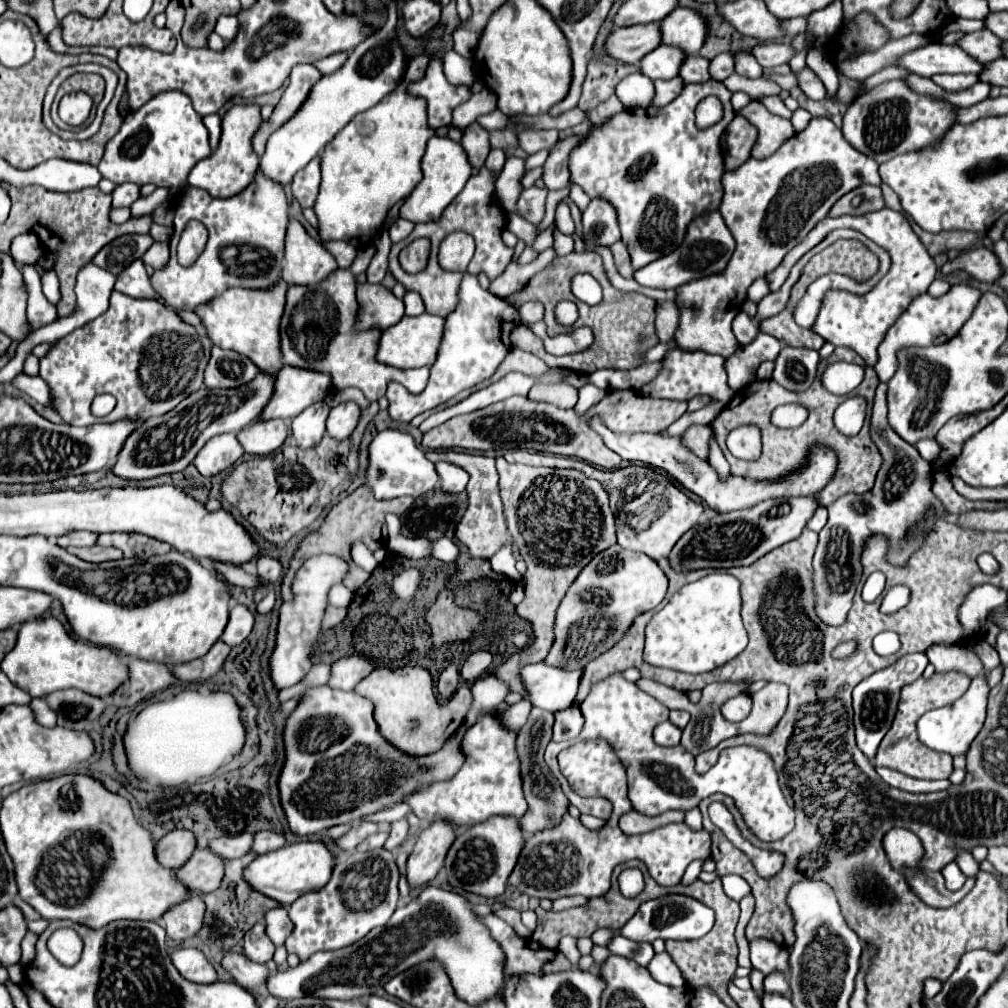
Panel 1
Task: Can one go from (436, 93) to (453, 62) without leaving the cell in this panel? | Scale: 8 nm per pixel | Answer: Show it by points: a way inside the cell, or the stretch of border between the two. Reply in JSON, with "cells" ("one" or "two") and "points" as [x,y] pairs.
{"cells":"two","points":[[443,58],[443,70],[445,76],[454,85],[465,85],[468,86],[470,89]]}

